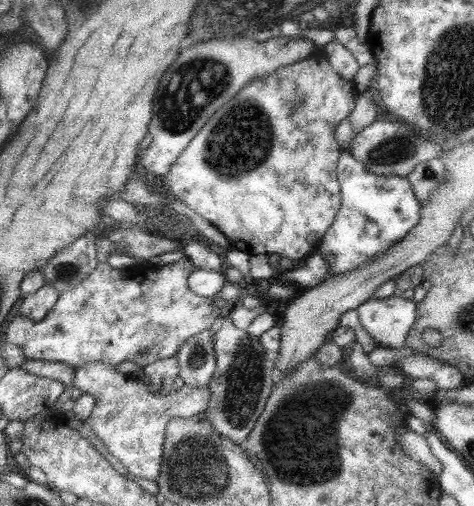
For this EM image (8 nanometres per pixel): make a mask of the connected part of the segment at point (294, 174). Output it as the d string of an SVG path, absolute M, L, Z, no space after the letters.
M324 51L313 52L304 60L280 67L271 74L242 87L234 97L228 99L228 103L224 103L224 107L218 107L218 111L214 111L214 115L208 119L208 123L203 123L204 127L197 131L197 134L184 146L174 164L157 181L164 187L164 191L171 200L182 201L188 209L192 209L196 215L200 215L202 219L206 219L208 223L214 225L236 250L246 252L249 256L274 253L281 258L299 263L316 251L320 238L330 227L338 211L339 183L336 179L335 168L342 149L334 141L333 133L336 125L347 119L350 110L353 109L356 93L352 81L348 82L332 71L326 62Z

